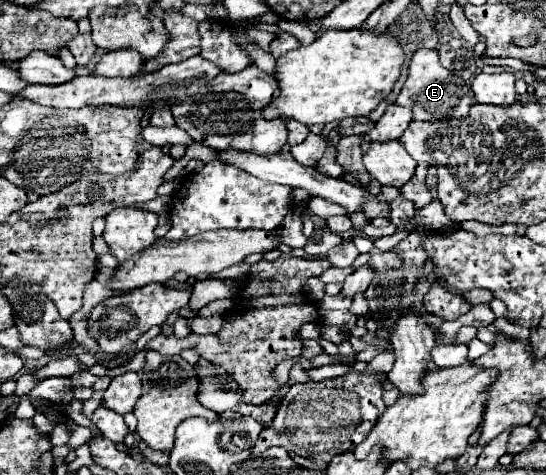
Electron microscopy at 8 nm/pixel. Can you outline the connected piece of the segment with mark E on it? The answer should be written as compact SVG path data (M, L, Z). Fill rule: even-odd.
M418 49L410 61L408 79L396 99L398 105L412 109L414 121L448 121L448 119L462 119L474 105L474 93L470 83L462 77L454 75L452 71L444 69L438 61L438 51Z

